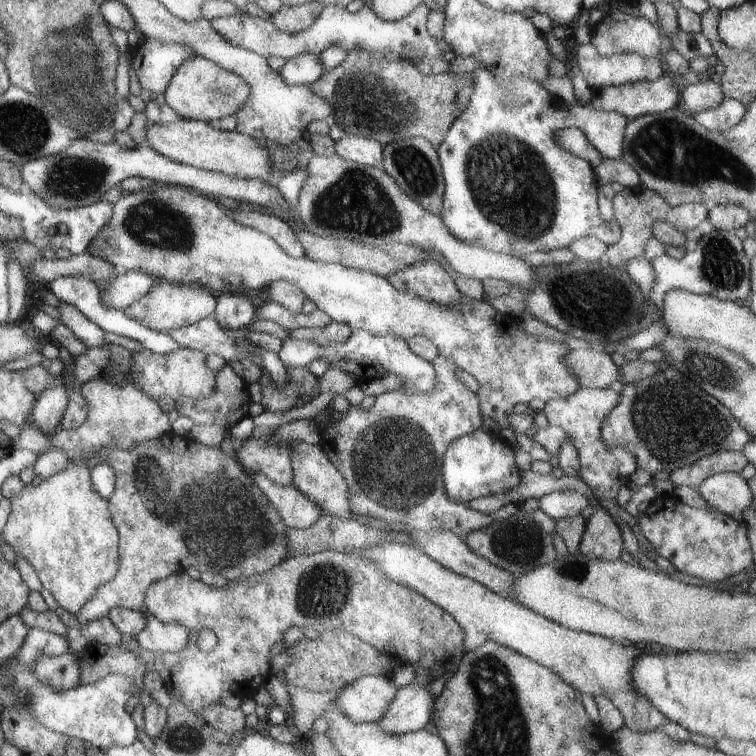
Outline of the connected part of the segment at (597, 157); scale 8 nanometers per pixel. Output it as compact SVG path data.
M567 128L567 130L559 130L553 134L555 138L555 144L561 146L565 152L571 152L579 158L583 158L591 168L599 166L603 156L597 152L597 148L593 148L589 142L587 142L587 136L585 132L577 130L577 128Z

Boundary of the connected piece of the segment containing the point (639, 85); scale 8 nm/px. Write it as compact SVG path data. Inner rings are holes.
M659 76L653 82L635 82L623 86L609 86L591 98L589 106L599 112L617 112L627 120L635 120L647 114L659 114L677 108L677 92L681 80L671 76Z

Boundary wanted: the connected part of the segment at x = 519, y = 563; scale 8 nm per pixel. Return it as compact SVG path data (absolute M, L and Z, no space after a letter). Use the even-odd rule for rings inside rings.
M517 514L497 518L487 528L467 534L465 544L475 554L489 560L489 564L495 564L495 566L511 572L515 578L521 574L533 572L545 564L551 564L557 558L557 552L553 550L553 544L551 544L551 536L547 532L543 532L537 522L527 520L527 518L519 518Z

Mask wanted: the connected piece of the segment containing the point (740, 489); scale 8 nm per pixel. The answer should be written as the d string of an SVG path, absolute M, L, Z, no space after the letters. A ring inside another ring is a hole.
M713 474L705 478L697 488L699 496L709 508L723 512L727 516L741 516L745 508L751 506L753 494L739 474Z

